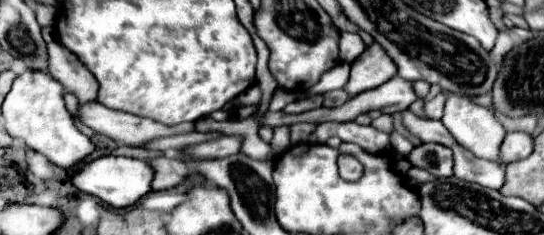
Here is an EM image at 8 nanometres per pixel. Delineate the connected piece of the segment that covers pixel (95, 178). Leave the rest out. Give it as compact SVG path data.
M106 155L106 157L94 159L94 161L82 165L82 169L74 175L72 183L80 191L94 195L94 197L102 199L108 205L110 203L130 203L130 205L134 205L138 199L142 199L146 193L152 191L152 187L150 187L152 177L154 177L154 169L148 161Z

